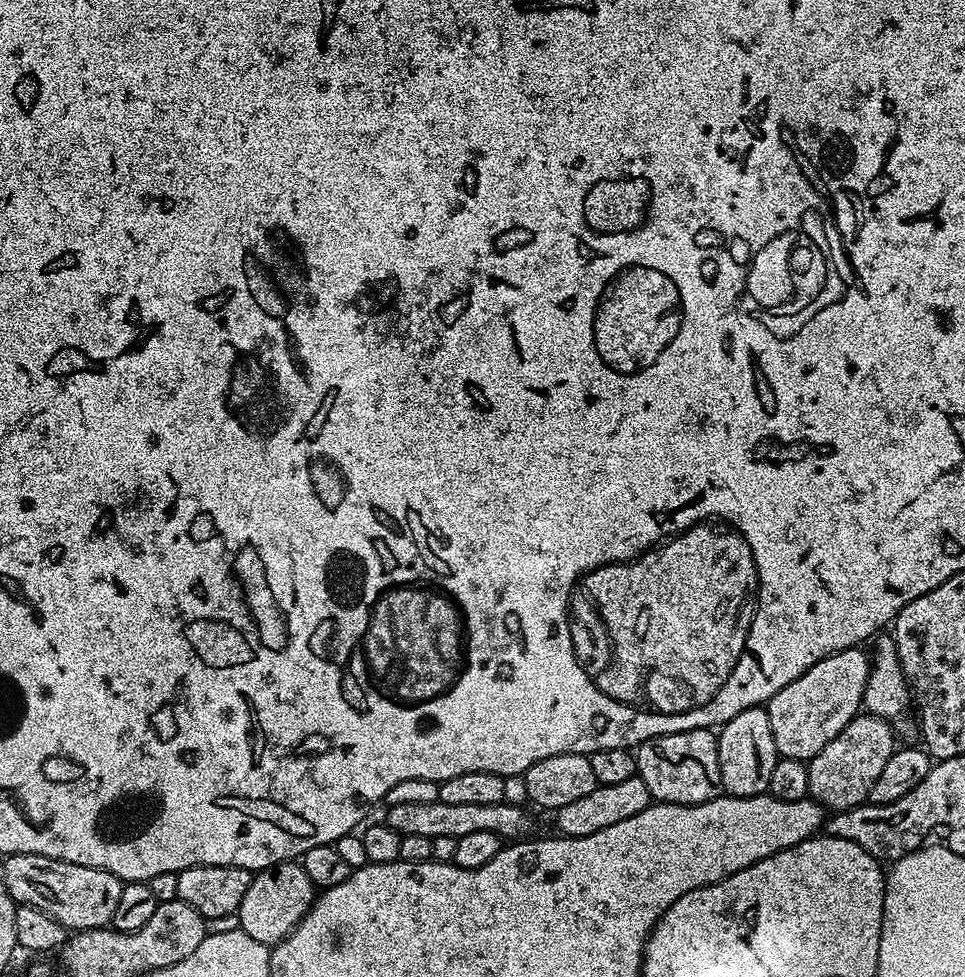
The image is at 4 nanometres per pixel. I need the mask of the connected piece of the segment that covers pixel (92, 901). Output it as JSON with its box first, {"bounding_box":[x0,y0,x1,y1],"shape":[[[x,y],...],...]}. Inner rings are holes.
{"bounding_box":[2,852,125,933],"shape":[[[14,852],[3,857],[2,879],[17,905],[34,906],[42,914],[50,914],[54,922],[73,933],[91,928],[107,928],[114,918],[114,906],[122,894],[125,881],[101,868],[78,866],[74,862],[46,858],[38,854]]]}

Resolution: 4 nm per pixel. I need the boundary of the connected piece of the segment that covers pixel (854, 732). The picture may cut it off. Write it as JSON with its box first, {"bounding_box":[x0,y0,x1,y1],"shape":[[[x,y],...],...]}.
{"bounding_box":[807,714,898,812],"shape":[[[857,714],[822,750],[810,761],[807,761],[810,774],[808,796],[832,812],[846,812],[865,803],[874,790],[874,781],[882,774],[886,762],[890,762],[893,752],[898,747],[893,725],[880,716]]]}

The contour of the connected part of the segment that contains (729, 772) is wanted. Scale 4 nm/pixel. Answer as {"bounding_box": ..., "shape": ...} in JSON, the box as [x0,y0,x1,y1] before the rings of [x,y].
{"bounding_box":[718,707,778,796],"shape":[[[767,707],[742,710],[718,732],[718,762],[722,770],[722,789],[729,796],[762,796],[768,792],[770,773],[778,759],[774,733],[770,730]]]}

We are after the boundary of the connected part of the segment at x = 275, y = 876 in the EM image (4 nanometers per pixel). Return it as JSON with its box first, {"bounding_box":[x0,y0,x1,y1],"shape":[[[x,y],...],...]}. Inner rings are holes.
{"bounding_box":[238,862,314,946],"shape":[[[298,862],[276,864],[272,868],[261,868],[250,882],[250,890],[246,890],[242,898],[242,906],[238,913],[239,929],[254,942],[262,942],[275,946],[293,932],[300,920],[308,913],[314,899],[314,889],[310,878],[306,878],[306,870]]]}

